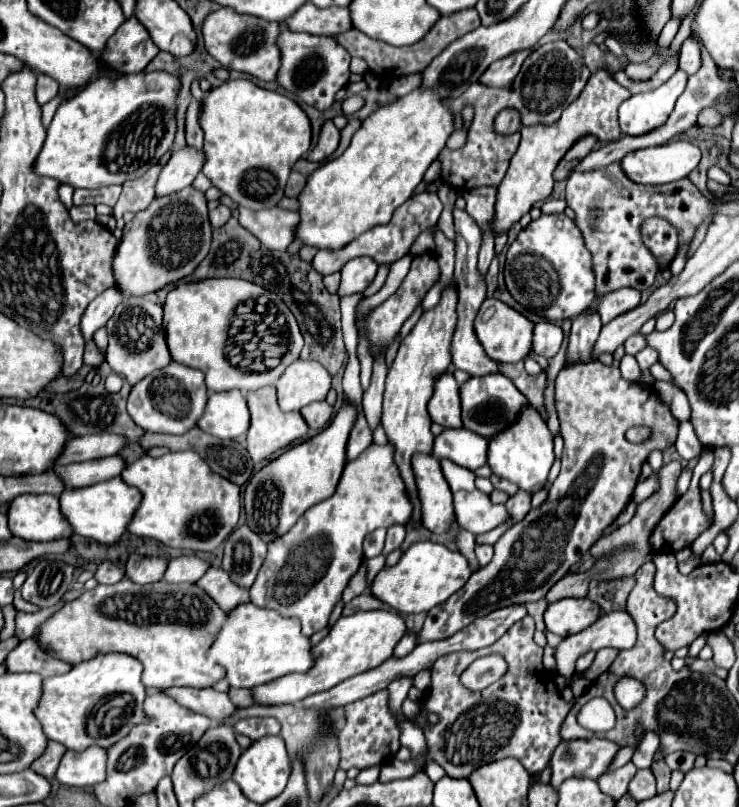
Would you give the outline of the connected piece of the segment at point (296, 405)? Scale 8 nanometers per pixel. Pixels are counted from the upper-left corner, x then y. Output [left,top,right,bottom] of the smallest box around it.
[276,359,330,411]

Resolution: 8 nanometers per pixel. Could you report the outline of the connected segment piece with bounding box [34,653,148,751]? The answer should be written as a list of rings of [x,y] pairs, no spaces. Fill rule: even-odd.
[[[108,653],[108,655],[98,655],[96,659],[78,663],[72,667],[70,673],[60,675],[60,677],[52,677],[44,681],[44,695],[40,699],[40,707],[34,711],[36,719],[42,723],[42,729],[46,733],[46,737],[50,741],[58,741],[62,745],[66,745],[68,749],[74,751],[84,751],[90,745],[100,745],[100,747],[110,747],[116,741],[120,741],[122,737],[128,735],[128,731],[134,725],[140,725],[144,721],[148,721],[148,715],[142,709],[144,697],[146,697],[146,687],[140,681],[140,673],[142,673],[142,663],[130,655],[124,653]],[[112,693],[130,693],[136,701],[134,701],[134,715],[128,715],[126,723],[114,731],[108,737],[100,737],[94,739],[88,735],[86,731],[86,719],[92,713],[94,705]]]

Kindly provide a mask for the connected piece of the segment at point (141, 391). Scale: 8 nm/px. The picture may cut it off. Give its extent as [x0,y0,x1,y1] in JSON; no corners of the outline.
[128,361,208,435]

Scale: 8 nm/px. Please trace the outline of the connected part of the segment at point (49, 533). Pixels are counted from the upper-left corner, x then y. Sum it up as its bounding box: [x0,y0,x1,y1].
[8,495,72,541]

